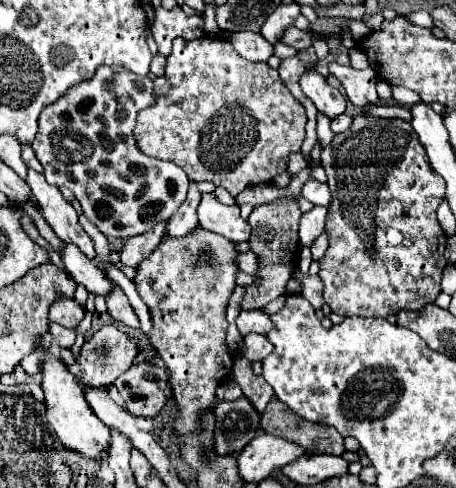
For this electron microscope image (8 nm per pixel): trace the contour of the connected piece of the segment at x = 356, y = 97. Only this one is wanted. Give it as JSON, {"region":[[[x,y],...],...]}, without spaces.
{"region":[[[330,64],[328,68],[330,74],[342,82],[346,96],[354,106],[364,108],[378,102],[378,94],[376,94],[378,76],[371,66],[363,70],[355,70],[340,64]]]}

